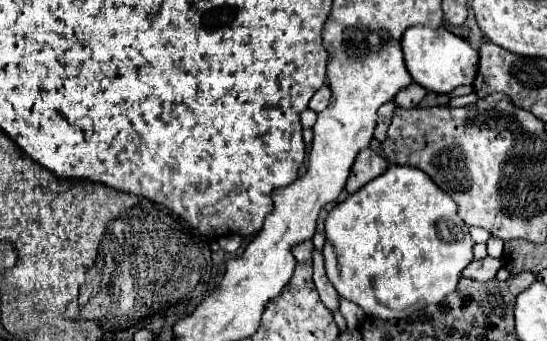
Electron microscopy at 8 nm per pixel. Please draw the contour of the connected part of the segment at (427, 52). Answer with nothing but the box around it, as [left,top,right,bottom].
[402,26,480,94]

